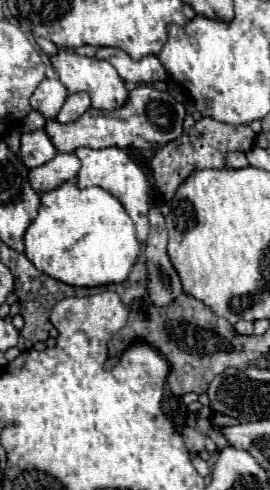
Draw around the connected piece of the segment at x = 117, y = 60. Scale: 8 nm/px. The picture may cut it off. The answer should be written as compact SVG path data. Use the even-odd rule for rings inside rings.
M97 48L95 56L99 60L107 60L109 64L113 64L125 82L153 84L155 80L169 80L167 72L161 66L161 62L157 60L157 56L145 56L141 60L131 60L119 48Z

